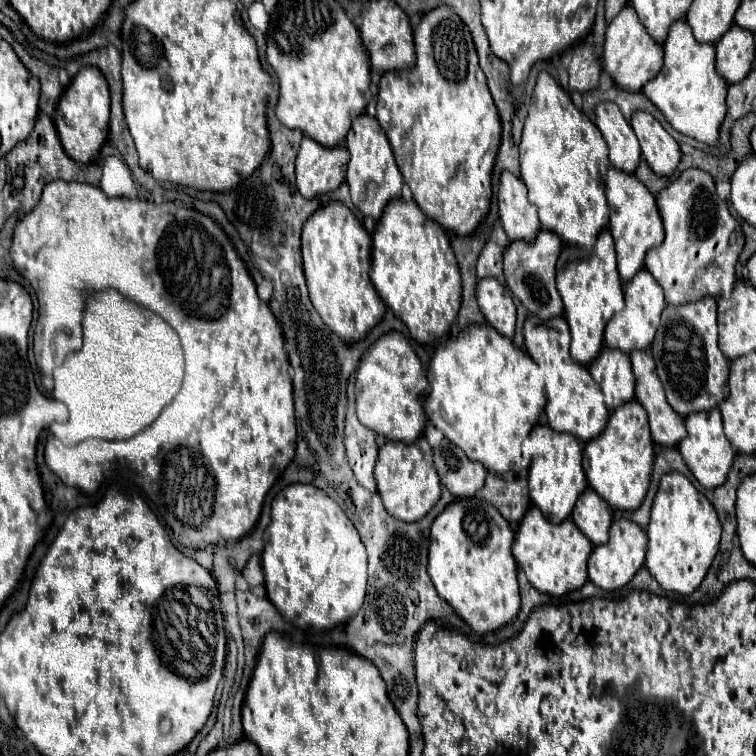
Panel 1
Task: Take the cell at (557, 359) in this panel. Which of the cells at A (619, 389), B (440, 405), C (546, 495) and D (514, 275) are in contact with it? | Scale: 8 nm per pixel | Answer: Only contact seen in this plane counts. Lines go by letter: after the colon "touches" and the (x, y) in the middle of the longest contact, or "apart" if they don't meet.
A: touches (599, 387)
B: touches (535, 362)
C: touches (564, 432)
D: touches (536, 317)

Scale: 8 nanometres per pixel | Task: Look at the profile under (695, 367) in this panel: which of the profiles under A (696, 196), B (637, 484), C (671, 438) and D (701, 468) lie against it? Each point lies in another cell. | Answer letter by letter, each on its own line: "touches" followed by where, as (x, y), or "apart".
A: touches (692, 301)
B: apart
C: touches (663, 386)
D: touches (701, 411)

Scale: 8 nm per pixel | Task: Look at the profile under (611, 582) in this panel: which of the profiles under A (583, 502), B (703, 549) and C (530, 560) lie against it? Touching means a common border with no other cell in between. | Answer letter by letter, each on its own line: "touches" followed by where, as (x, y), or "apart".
A: touches (608, 537)
B: touches (646, 547)
C: touches (586, 564)

